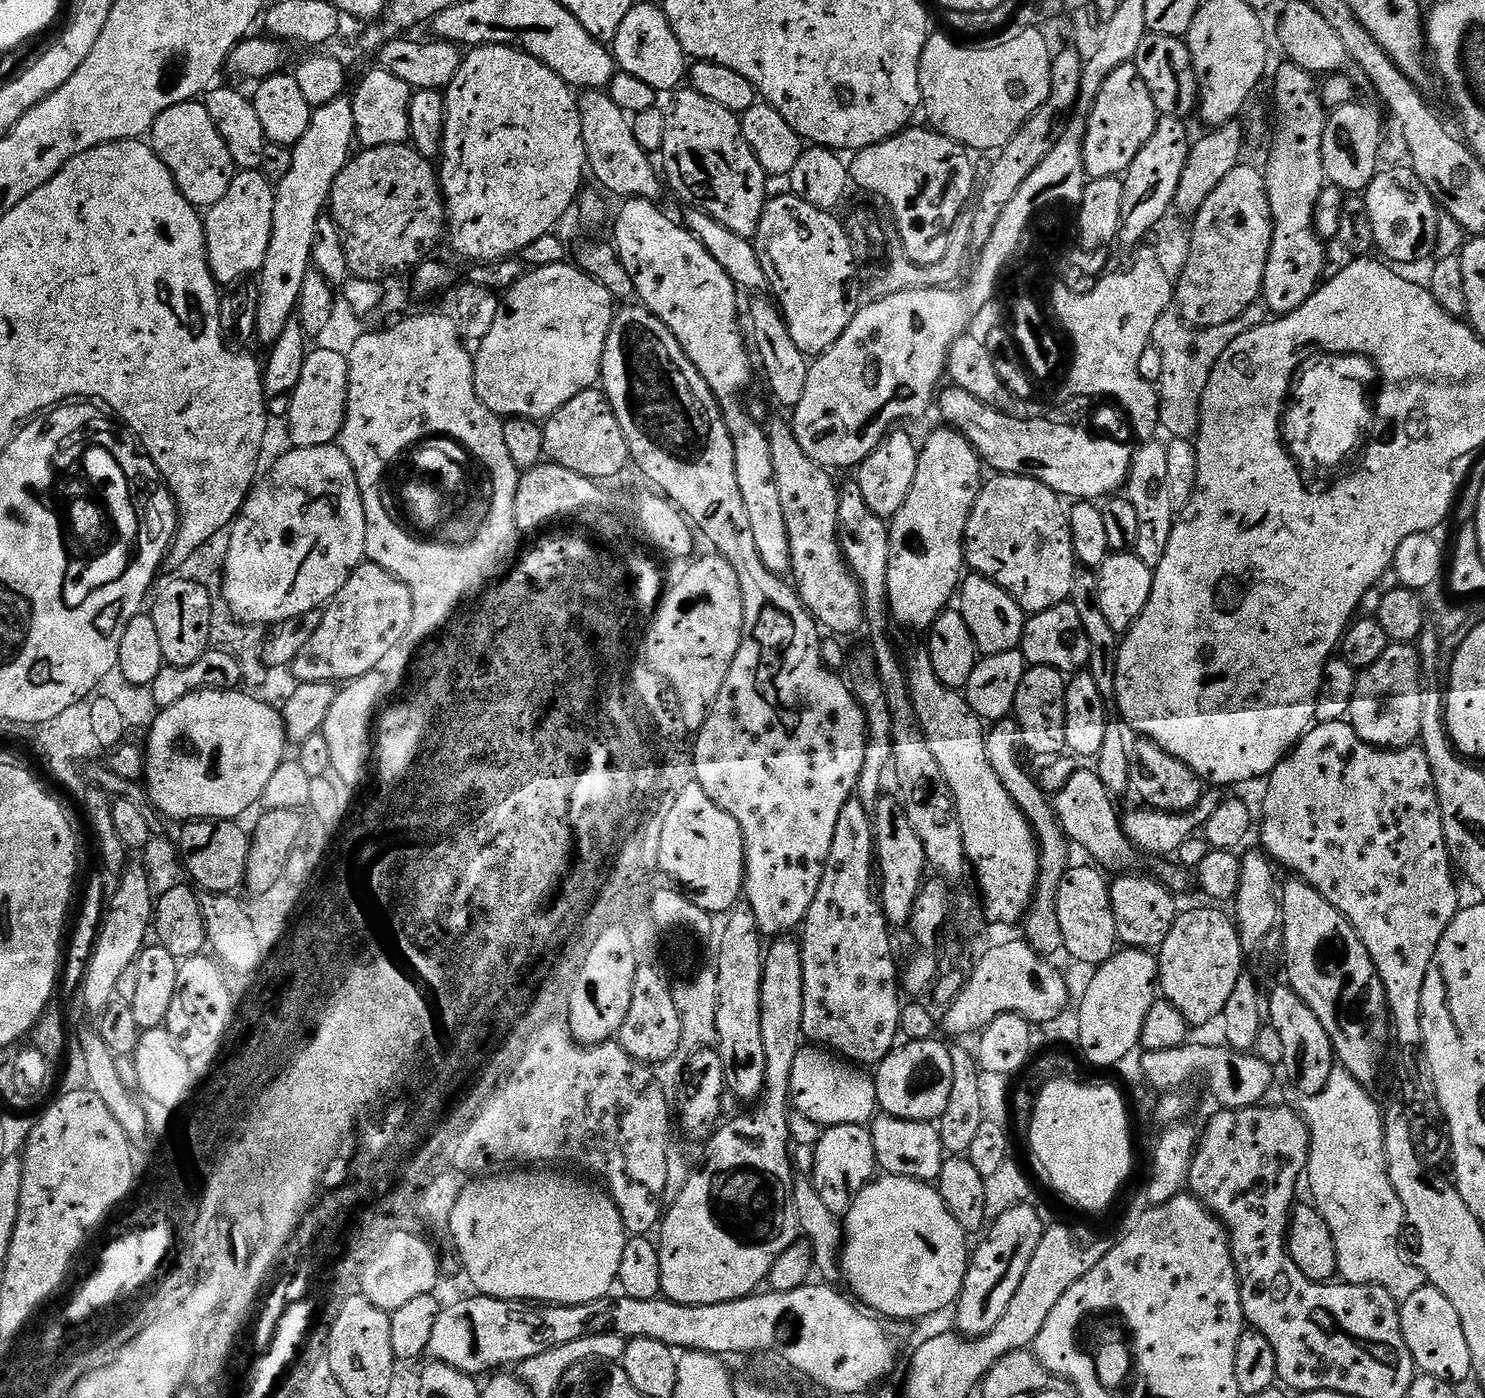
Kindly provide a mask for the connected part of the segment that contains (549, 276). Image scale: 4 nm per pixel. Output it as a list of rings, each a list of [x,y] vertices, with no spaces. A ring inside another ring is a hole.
[[[563,262],[528,270],[522,279],[503,293],[494,326],[475,349],[474,390],[496,416],[517,416],[543,422],[551,418],[570,398],[580,398],[588,388],[597,387],[602,370],[602,354],[614,315],[614,299],[604,285],[577,267]]]

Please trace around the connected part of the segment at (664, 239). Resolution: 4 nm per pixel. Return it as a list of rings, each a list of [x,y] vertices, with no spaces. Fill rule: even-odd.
[[[628,198],[623,201],[620,213],[616,216],[616,240],[614,247],[620,256],[635,288],[639,303],[648,311],[653,312],[668,327],[670,334],[682,346],[682,350],[690,358],[690,362],[702,374],[706,386],[716,396],[724,415],[726,426],[734,442],[734,462],[738,474],[738,490],[742,490],[742,503],[746,505],[746,514],[750,518],[750,527],[754,534],[754,542],[758,545],[758,558],[776,576],[791,573],[790,538],[786,534],[786,518],[782,518],[782,501],[778,498],[778,486],[774,482],[774,462],[770,462],[770,444],[768,433],[748,417],[744,404],[740,399],[752,380],[752,372],[748,369],[748,360],[744,357],[744,348],[740,343],[746,336],[740,333],[742,324],[742,304],[736,301],[738,289],[736,283],[714,262],[714,258],[702,246],[697,236],[692,235],[683,223],[671,220],[659,207],[659,203],[650,200]]]

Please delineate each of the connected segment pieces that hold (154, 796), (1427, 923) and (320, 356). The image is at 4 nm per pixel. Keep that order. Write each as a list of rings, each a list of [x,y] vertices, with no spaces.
[[[203,688],[200,692],[191,692],[182,698],[182,702],[174,702],[174,706],[159,709],[156,720],[147,729],[148,748],[146,747],[146,791],[147,799],[151,807],[156,807],[164,816],[179,822],[191,822],[193,820],[236,820],[243,812],[251,810],[255,804],[259,805],[264,798],[266,785],[270,778],[274,778],[274,770],[286,759],[287,748],[290,748],[290,741],[284,729],[284,718],[279,707],[271,708],[264,700],[259,700],[258,695],[247,696],[247,691],[237,690],[235,692],[223,692],[217,688]]]
[[[1339,720],[1338,722],[1317,723],[1308,729],[1304,737],[1297,742],[1296,747],[1284,757],[1284,761],[1278,765],[1272,775],[1267,777],[1268,793],[1264,796],[1264,825],[1259,825],[1258,836],[1263,851],[1281,869],[1289,868],[1289,873],[1295,874],[1299,879],[1306,881],[1334,910],[1342,913],[1354,926],[1358,938],[1362,938],[1362,946],[1370,954],[1374,966],[1378,970],[1378,978],[1382,978],[1382,986],[1386,990],[1386,1002],[1390,1013],[1390,1028],[1394,1033],[1394,1044],[1400,1047],[1400,1053],[1396,1056],[1396,1072],[1400,1076],[1412,1076],[1416,1067],[1422,1064],[1422,986],[1426,986],[1426,970],[1430,970],[1430,961],[1434,958],[1434,950],[1438,950],[1438,942],[1442,942],[1442,934],[1446,934],[1446,926],[1460,911],[1462,901],[1460,892],[1456,889],[1457,877],[1454,875],[1452,857],[1448,855],[1444,827],[1442,826],[1442,810],[1438,802],[1438,790],[1434,786],[1434,774],[1430,774],[1430,762],[1426,762],[1424,749],[1419,746],[1411,748],[1398,748],[1385,750],[1376,748],[1373,744],[1367,744],[1361,736],[1355,732],[1351,723]]]
[[[314,347],[307,353],[302,376],[287,401],[286,417],[292,447],[309,448],[336,444],[348,406],[348,357],[343,351]]]

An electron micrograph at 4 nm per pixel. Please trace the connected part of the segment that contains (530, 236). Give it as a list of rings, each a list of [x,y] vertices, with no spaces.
[[[497,44],[473,48],[461,59],[458,74],[446,89],[444,147],[438,157],[438,171],[440,188],[447,204],[446,240],[448,244],[452,243],[453,250],[462,259],[479,265],[519,257],[524,248],[542,238],[543,235],[551,233],[556,228],[555,224],[571,208],[573,211],[574,205],[585,187],[583,184],[584,176],[586,180],[587,166],[588,159],[586,158],[586,146],[582,142],[582,118],[580,117],[577,93],[562,78],[558,78],[558,74],[554,74],[554,70],[550,70],[542,62],[538,62],[526,51]]]

